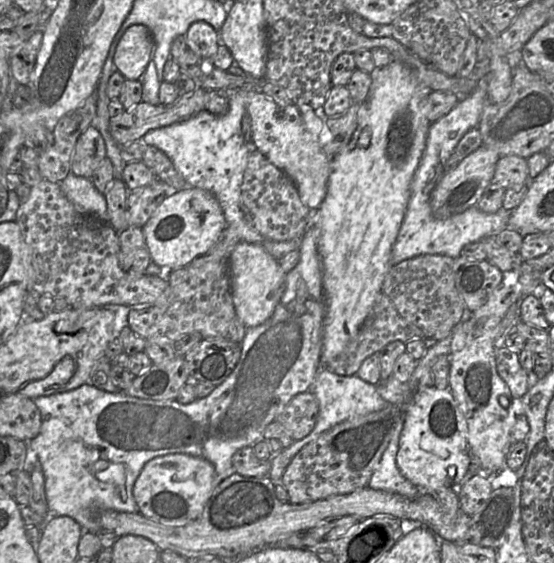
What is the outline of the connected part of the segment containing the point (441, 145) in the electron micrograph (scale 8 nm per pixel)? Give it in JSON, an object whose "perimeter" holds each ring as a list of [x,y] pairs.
{"perimeter":[[[483,79],[477,82],[476,88],[470,95],[460,98],[457,105],[447,115],[430,124],[425,149],[411,182],[409,202],[392,248],[391,266],[425,254],[457,258],[465,245],[482,241],[489,236],[496,236],[508,228],[511,213],[509,211],[486,213],[474,206],[449,218],[438,219],[432,214],[430,206],[431,193],[445,174],[447,160],[455,151],[461,138],[469,130],[478,127],[483,108],[487,102],[487,82],[486,79]]]}

